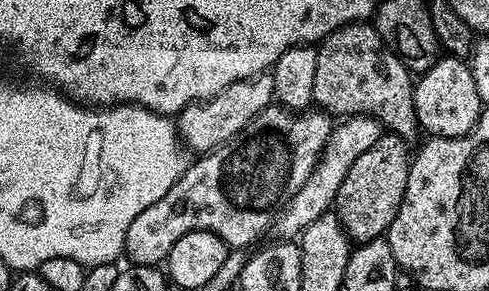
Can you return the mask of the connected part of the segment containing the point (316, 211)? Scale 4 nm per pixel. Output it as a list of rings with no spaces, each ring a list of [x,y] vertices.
[[[355,114],[338,123],[326,138],[325,147],[312,173],[309,174],[308,180],[300,186],[297,192],[289,195],[289,198],[277,211],[272,222],[272,230],[273,233],[277,233],[275,235],[279,239],[290,240],[301,235],[304,227],[333,207],[335,196],[339,192],[340,184],[348,174],[348,169],[355,163],[357,157],[376,144],[376,140],[382,138],[384,133],[382,123],[370,115]]]

